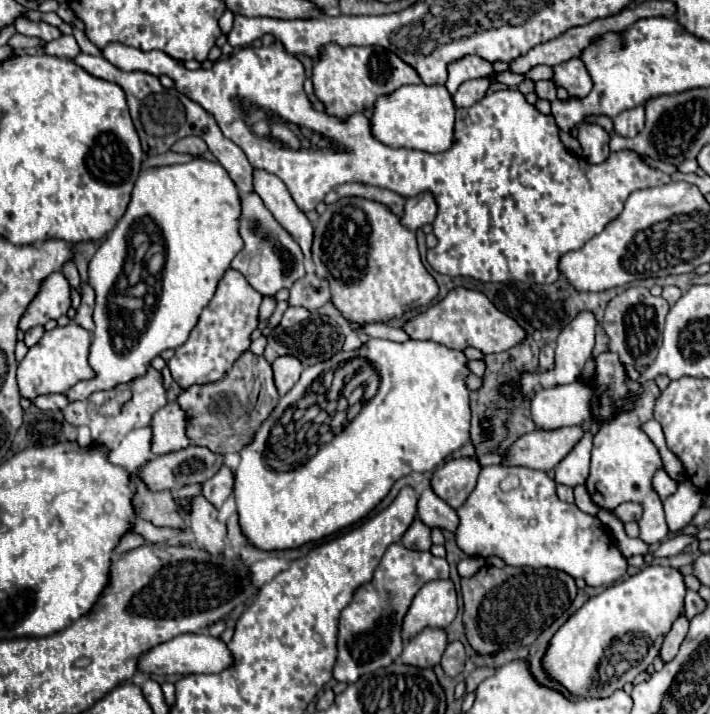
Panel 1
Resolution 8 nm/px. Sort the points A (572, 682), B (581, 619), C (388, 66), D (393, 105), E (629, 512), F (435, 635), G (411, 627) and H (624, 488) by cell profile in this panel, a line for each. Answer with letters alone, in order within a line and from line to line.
A B
C
D
E
F
G
H

